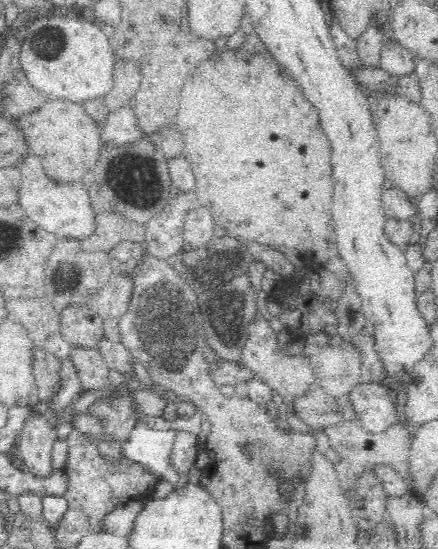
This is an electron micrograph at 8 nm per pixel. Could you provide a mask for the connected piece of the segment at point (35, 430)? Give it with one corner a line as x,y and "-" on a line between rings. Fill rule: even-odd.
33,415
25,421
24,428
21,435
16,440
18,452
20,452
20,460
26,466
26,473
32,475
32,478
47,479
52,476
55,471
52,465
52,445
57,440
56,428
52,427
50,423
44,420
42,415

